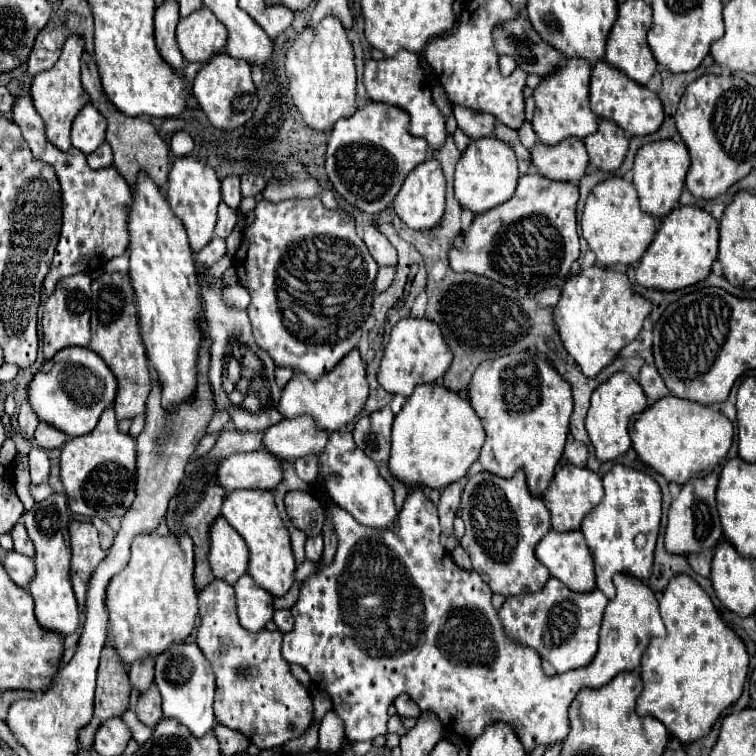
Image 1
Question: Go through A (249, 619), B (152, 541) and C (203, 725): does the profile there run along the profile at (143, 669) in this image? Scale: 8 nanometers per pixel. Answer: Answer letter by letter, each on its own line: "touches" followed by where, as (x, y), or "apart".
A: apart
B: touches (140, 659)
C: touches (153, 671)

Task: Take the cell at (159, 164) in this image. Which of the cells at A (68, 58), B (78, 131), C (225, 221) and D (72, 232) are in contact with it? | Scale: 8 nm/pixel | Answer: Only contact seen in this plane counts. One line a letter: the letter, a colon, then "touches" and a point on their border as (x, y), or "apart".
A: touches (80, 78)
B: touches (102, 115)
C: apart
D: touches (122, 176)

